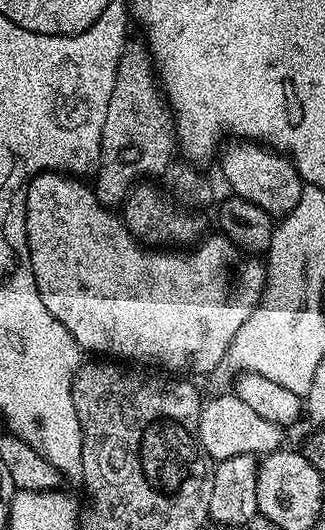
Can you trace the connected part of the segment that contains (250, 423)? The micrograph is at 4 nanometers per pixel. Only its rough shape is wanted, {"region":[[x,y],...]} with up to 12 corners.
{"region":[[235,393],[203,404],[209,460],[281,450],[285,428]]}

